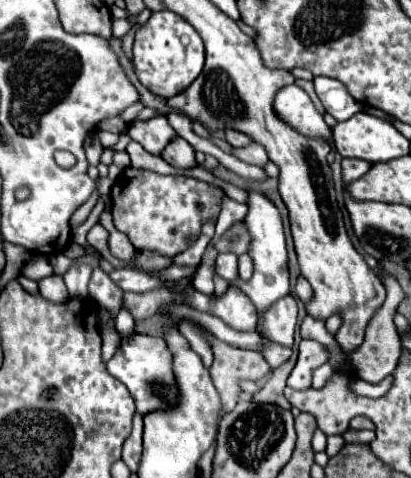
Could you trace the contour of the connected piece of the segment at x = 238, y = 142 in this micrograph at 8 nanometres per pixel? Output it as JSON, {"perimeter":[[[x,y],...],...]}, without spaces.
{"perimeter":[[[232,130],[226,132],[226,140],[228,140],[228,144],[230,144],[232,148],[244,148],[244,146],[248,146],[248,142],[252,142],[252,140],[248,140],[246,136],[242,136],[240,132],[232,132]]]}

